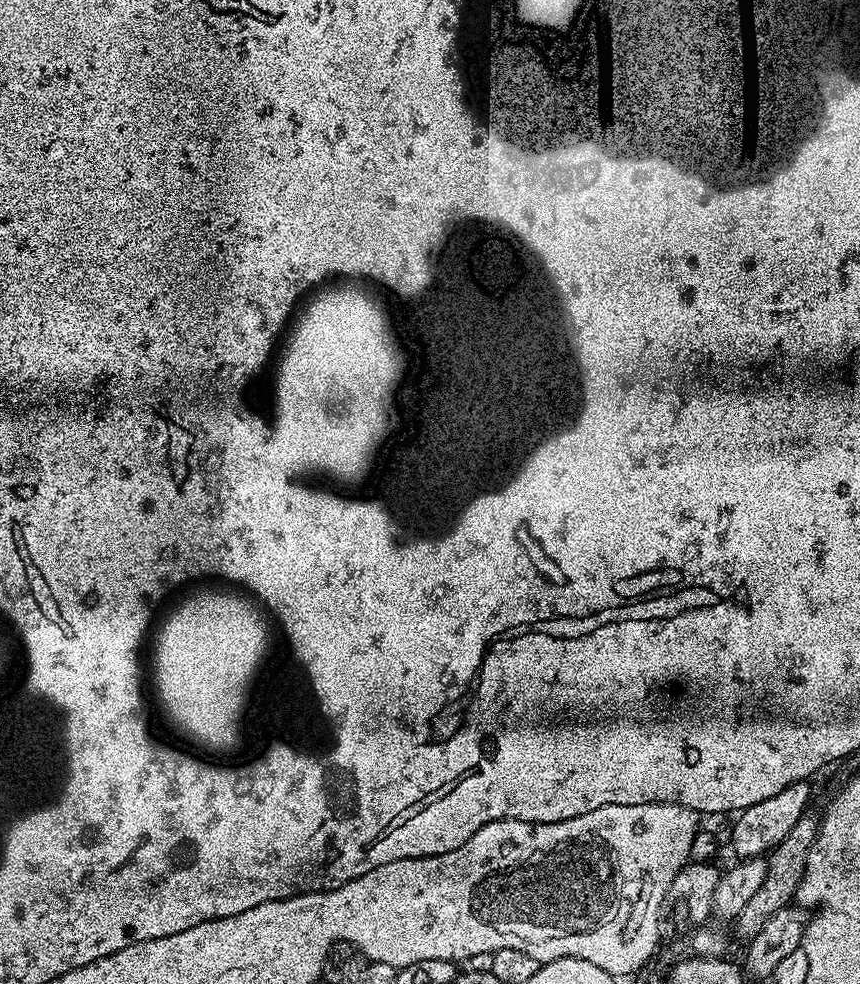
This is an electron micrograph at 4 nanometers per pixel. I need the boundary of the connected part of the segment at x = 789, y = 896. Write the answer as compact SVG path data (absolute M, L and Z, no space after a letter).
M805 814L794 822L794 830L778 842L778 846L772 849L766 856L766 876L762 881L762 886L751 895L750 902L743 906L742 912L734 919L736 925L736 936L742 942L749 942L765 926L767 919L772 914L777 914L778 910L793 903L796 891L800 885L800 879L806 868L806 858L810 854L810 846L814 846L814 838L820 829L820 816Z

